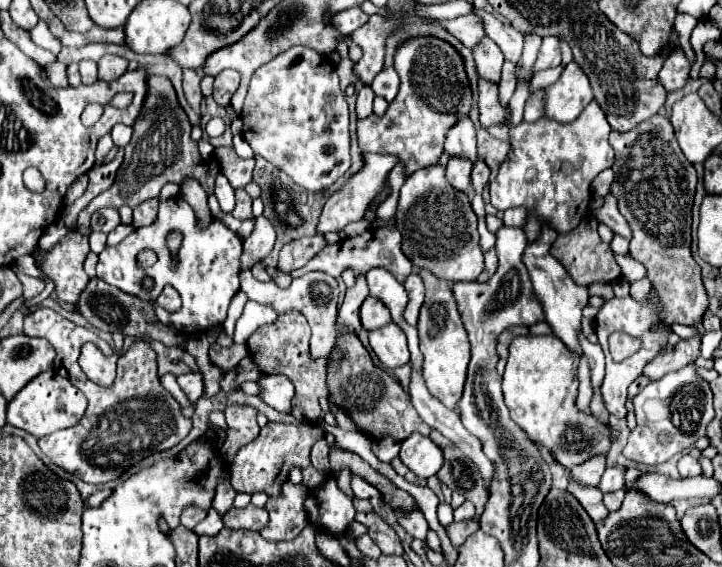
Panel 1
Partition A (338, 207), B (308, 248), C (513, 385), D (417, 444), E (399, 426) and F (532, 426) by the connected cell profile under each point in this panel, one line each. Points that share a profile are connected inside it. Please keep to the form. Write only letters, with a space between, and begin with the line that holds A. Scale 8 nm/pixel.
A
B
C F
D
E

